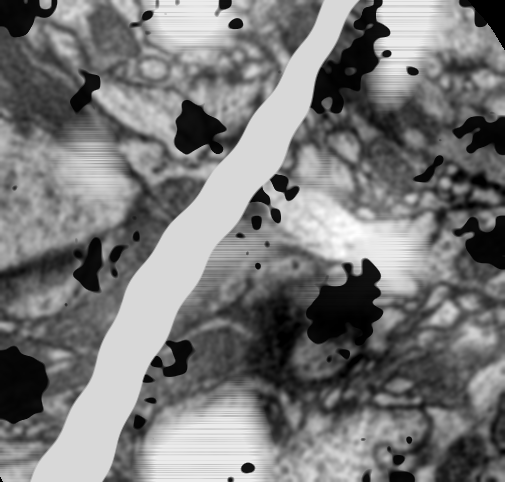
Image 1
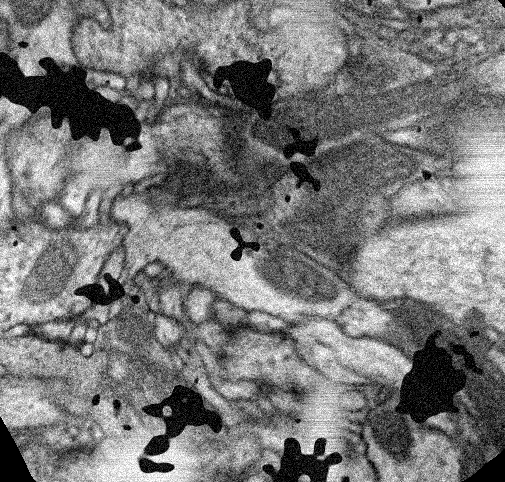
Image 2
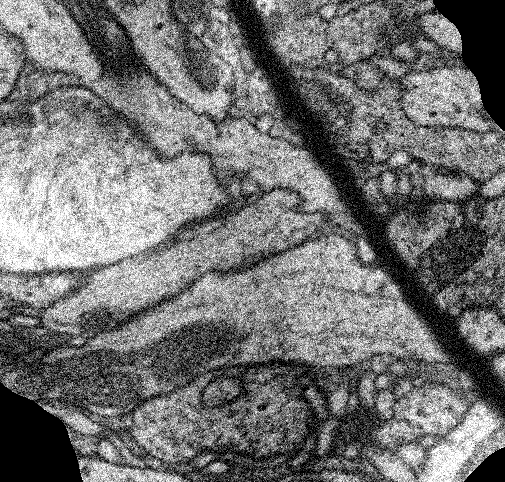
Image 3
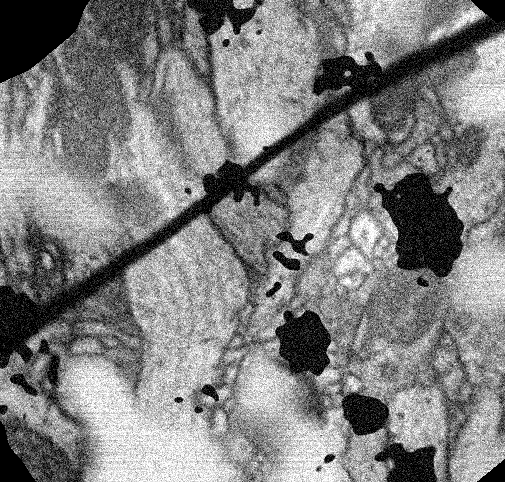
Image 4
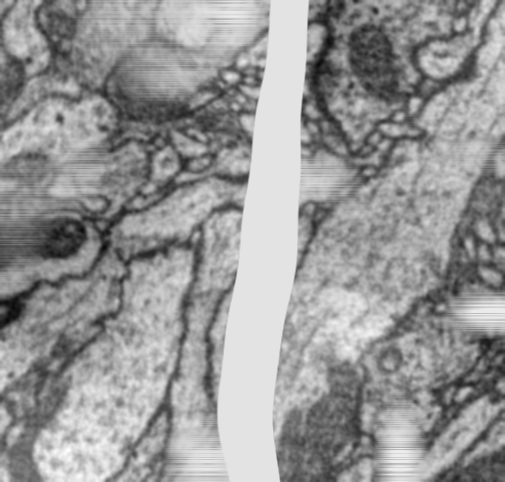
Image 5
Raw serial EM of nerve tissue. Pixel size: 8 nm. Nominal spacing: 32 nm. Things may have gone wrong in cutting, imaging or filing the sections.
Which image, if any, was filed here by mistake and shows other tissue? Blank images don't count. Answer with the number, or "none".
none

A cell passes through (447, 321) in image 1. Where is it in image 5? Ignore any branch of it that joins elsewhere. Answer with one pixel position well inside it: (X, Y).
(398, 131)

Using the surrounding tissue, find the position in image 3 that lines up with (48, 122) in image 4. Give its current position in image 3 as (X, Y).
(87, 416)

